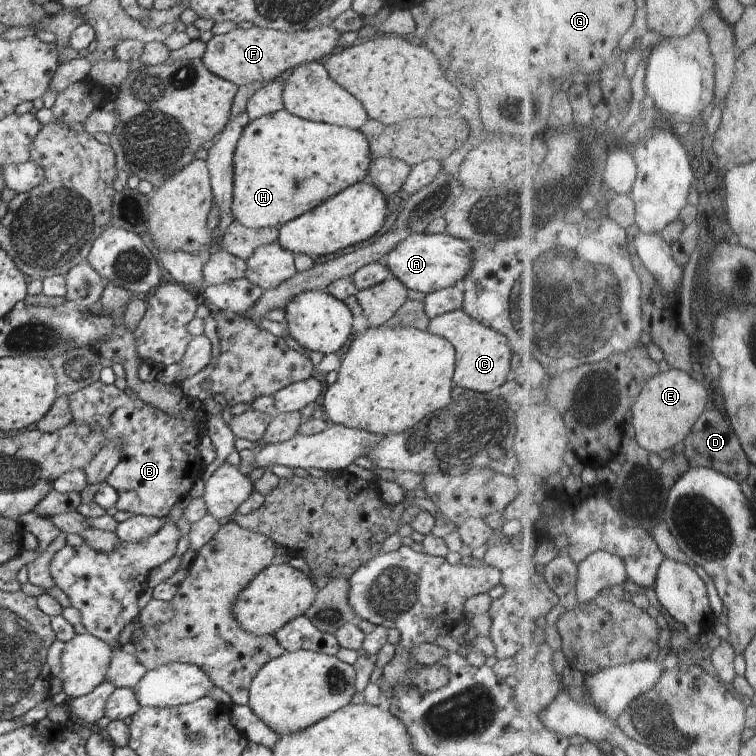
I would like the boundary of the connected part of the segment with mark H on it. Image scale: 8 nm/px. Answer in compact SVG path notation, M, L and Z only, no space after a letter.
M283 109L253 119L245 127L233 164L233 221L260 229L280 228L351 185L367 180L372 161L362 132L302 119Z

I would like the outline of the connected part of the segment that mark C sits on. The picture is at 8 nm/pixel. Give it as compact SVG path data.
M463 309L439 315L430 320L427 332L447 339L454 349L455 372L453 385L474 393L491 393L499 390L510 375L515 355L508 347L507 339L489 327L473 320Z

